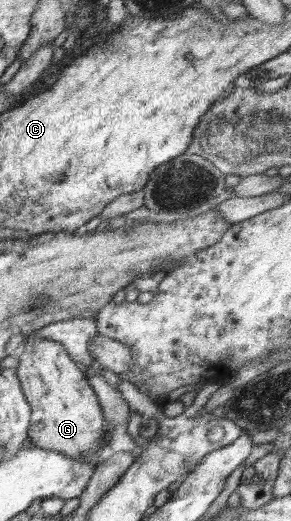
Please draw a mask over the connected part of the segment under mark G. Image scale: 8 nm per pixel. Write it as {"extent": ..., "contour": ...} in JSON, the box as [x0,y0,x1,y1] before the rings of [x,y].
{"extent":[18,336,106,464],"contour":[[[36,336],[26,340],[19,360],[18,379],[31,407],[28,442],[70,458],[86,458],[98,464],[106,422],[96,392],[84,377],[83,367],[70,358],[58,341]]]}

